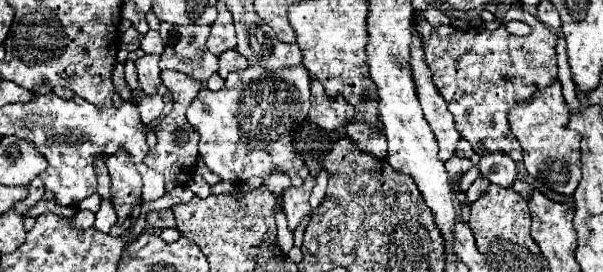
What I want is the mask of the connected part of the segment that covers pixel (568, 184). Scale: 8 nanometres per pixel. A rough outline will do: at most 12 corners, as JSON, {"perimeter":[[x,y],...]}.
{"perimeter":[[558,78],[518,102],[508,124],[526,172],[572,196],[580,138]]}

